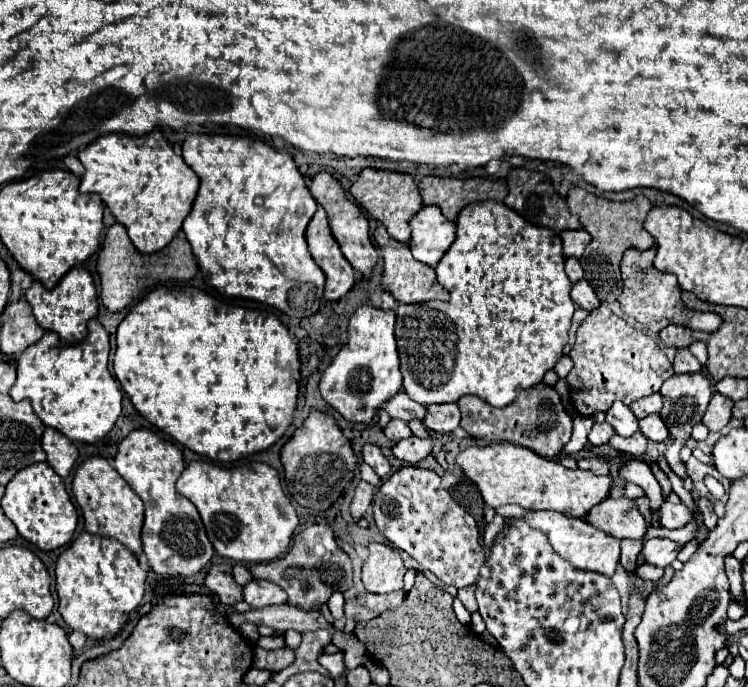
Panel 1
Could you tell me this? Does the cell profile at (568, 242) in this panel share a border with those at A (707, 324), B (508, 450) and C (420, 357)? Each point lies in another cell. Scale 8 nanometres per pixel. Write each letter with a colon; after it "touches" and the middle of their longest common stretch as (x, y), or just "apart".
A: apart
B: apart
C: touches (562, 250)

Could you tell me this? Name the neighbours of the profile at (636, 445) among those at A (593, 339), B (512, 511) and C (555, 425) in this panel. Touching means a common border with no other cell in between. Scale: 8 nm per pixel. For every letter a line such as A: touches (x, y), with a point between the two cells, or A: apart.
A: apart
B: apart
C: apart

